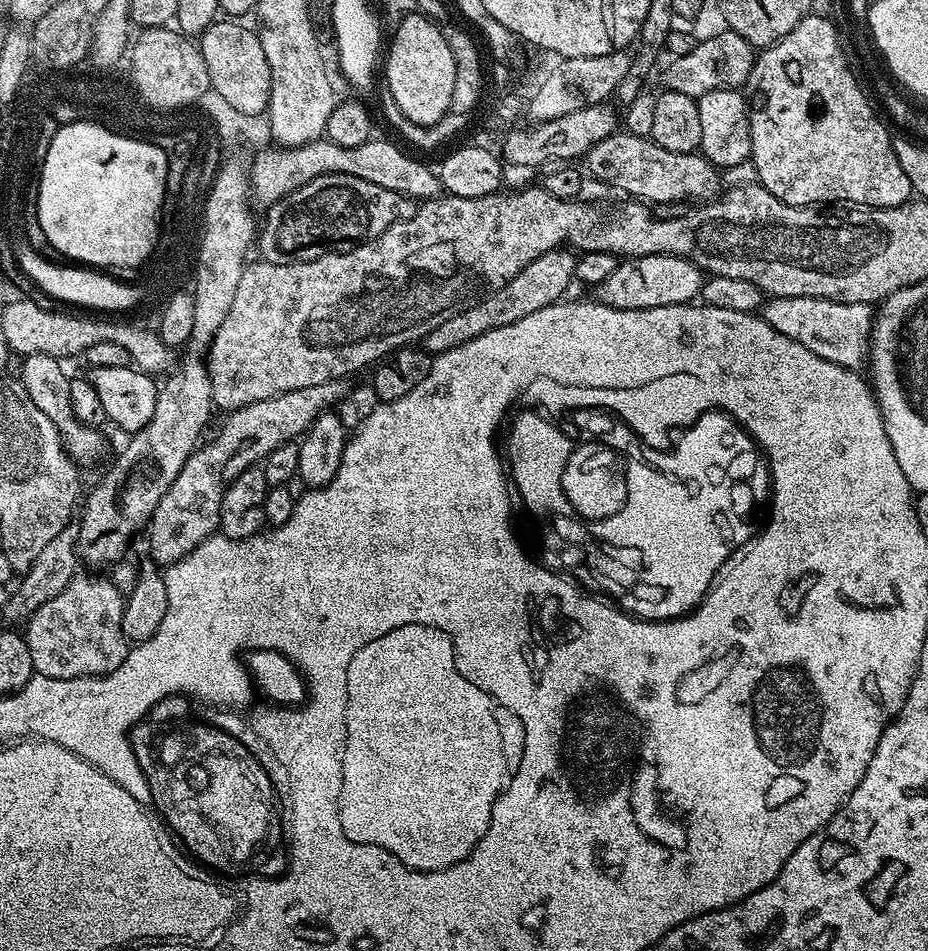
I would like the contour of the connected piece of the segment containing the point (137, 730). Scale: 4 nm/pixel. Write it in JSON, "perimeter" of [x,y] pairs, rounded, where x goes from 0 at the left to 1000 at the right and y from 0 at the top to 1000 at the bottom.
{"perimeter":[[[195,731],[171,736],[161,747],[158,759],[145,761],[140,771],[142,788],[149,805],[153,809],[161,807],[159,785],[185,785],[182,795],[169,797],[168,812],[158,813],[159,831],[163,840],[168,840],[168,845],[172,849],[171,857],[188,876],[189,882],[212,905],[216,903],[218,907],[225,909],[237,917],[247,917],[250,921],[296,923],[303,920],[310,912],[308,879],[304,874],[303,859],[302,862],[297,859],[297,841],[293,838],[293,820],[289,817],[288,810],[272,796],[269,788],[263,787],[261,779],[245,774],[237,766],[227,766],[224,761],[203,761],[199,766],[193,766],[192,762],[184,761],[181,752],[184,749],[200,748],[203,740],[204,737]]]}

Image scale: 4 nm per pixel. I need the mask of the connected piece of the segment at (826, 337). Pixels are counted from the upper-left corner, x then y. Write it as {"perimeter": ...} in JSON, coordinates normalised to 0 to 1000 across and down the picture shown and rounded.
{"perimeter":[[[834,311],[824,314],[821,335],[834,347],[838,347],[838,351],[847,351],[847,355],[864,360],[869,368],[877,368],[877,372],[919,389],[927,387],[926,383],[935,370],[935,358],[938,362],[938,350],[942,345],[942,328],[936,321],[908,320],[886,313]]]}

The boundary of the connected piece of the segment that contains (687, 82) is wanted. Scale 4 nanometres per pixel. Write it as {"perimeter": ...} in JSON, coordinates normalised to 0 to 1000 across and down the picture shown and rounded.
{"perimeter":[[[779,32],[773,38],[763,38],[755,41],[748,48],[744,57],[721,62],[720,73],[716,76],[714,91],[721,97],[739,99],[752,103],[756,99],[765,99],[765,95],[779,93],[801,94],[806,87],[806,79],[813,69],[817,55],[804,40],[794,34]]]}

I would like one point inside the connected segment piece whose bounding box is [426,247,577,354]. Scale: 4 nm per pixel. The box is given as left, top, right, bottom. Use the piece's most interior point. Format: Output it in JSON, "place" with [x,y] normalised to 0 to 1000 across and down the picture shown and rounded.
{"place":[582,299]}

